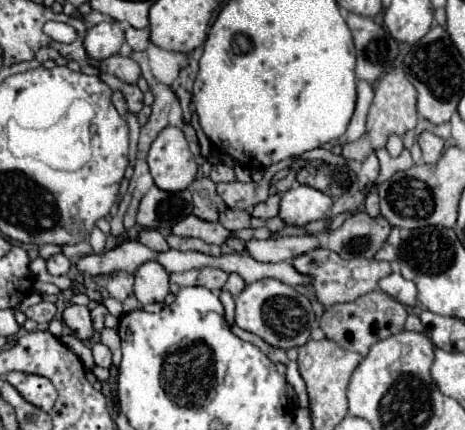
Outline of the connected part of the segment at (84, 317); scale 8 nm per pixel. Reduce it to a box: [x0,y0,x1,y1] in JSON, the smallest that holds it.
[62,305,94,341]

